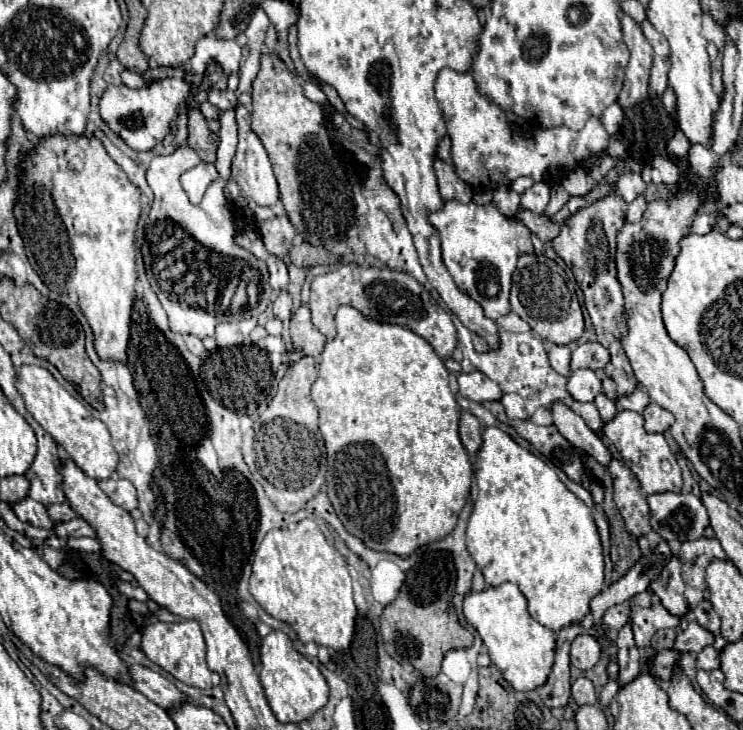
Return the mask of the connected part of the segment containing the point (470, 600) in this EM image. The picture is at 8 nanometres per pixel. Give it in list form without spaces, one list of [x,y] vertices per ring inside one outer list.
[[[501,584],[483,592],[469,592],[463,602],[465,618],[477,628],[491,662],[517,690],[527,692],[543,686],[555,662],[555,632],[541,626],[527,610],[527,598],[515,584]]]

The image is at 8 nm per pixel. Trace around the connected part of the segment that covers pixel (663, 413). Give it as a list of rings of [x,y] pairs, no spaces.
[[[649,404],[645,414],[643,414],[643,418],[645,418],[645,430],[651,432],[651,434],[663,434],[675,422],[673,414],[667,412],[665,408],[657,406],[657,404]]]

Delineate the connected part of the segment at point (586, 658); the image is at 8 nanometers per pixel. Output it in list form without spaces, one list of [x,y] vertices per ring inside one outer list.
[[[581,634],[571,644],[571,664],[579,670],[593,668],[601,658],[601,646],[591,634]]]

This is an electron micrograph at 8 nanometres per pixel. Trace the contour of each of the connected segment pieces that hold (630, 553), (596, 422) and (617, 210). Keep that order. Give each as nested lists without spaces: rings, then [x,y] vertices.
[[[587,458],[587,468],[593,476],[597,476],[605,486],[605,502],[603,510],[611,526],[611,560],[615,564],[615,570],[623,576],[629,572],[629,568],[641,558],[641,550],[637,546],[637,540],[625,530],[625,522],[619,514],[619,508],[613,502],[613,480],[603,464],[599,464],[595,458]]]
[[[573,402],[573,406],[571,406],[583,420],[585,420],[585,424],[591,428],[591,430],[595,430],[595,432],[599,432],[601,430],[601,418],[599,418],[599,410],[595,408],[595,404],[583,404],[583,402]]]
[[[619,194],[607,196],[591,206],[581,208],[577,214],[573,214],[565,222],[561,234],[551,242],[553,250],[573,270],[577,284],[583,290],[585,308],[591,316],[597,342],[603,344],[611,354],[611,360],[603,368],[603,372],[605,376],[615,380],[617,392],[621,396],[629,396],[637,388],[637,378],[621,346],[621,338],[627,336],[627,318],[625,318],[625,306],[623,306],[623,292],[621,292],[621,284],[617,280],[617,268],[615,268],[615,250],[617,250],[615,236],[625,224],[625,210],[627,210],[627,204],[623,202]]]

